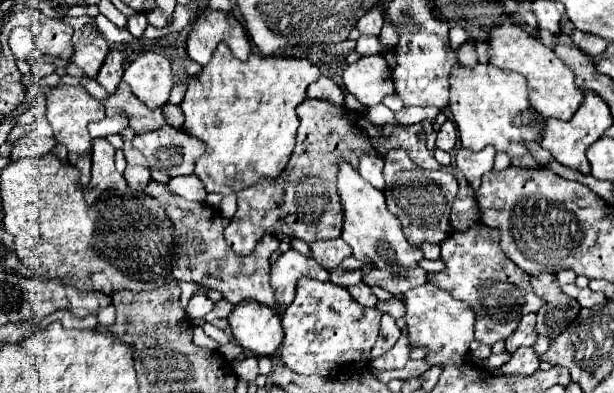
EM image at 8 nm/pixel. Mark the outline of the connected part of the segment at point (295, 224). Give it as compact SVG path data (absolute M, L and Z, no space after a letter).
M306 98L298 108L300 128L292 158L276 180L262 180L238 194L238 210L226 226L228 246L244 256L252 254L264 234L286 234L312 244L316 240L338 238L342 232L342 208L336 194L336 158L354 164L362 154L384 156L392 148L404 148L408 156L426 170L442 170L426 148L426 134L420 124L412 126L374 126L360 112L334 108L316 98Z

